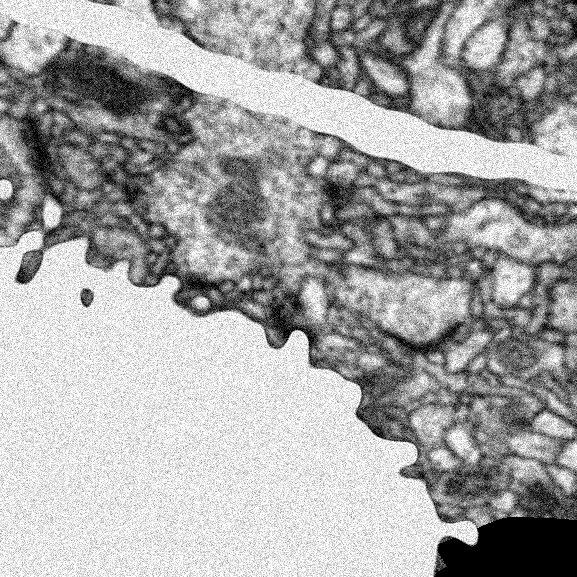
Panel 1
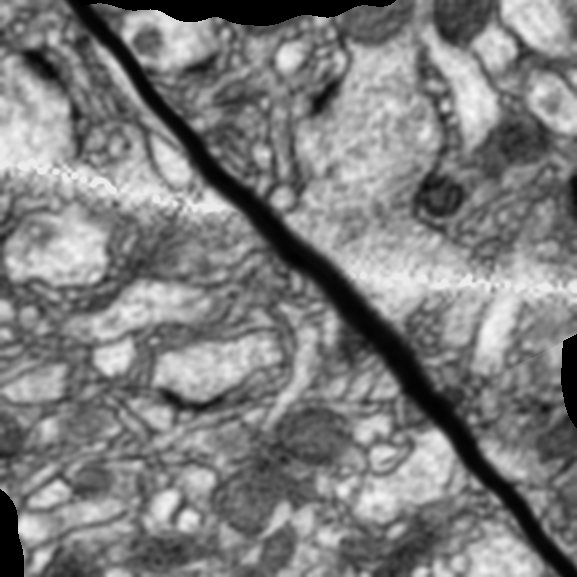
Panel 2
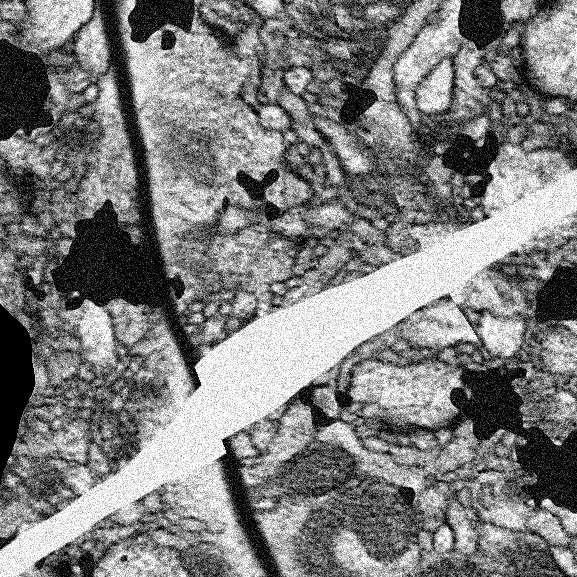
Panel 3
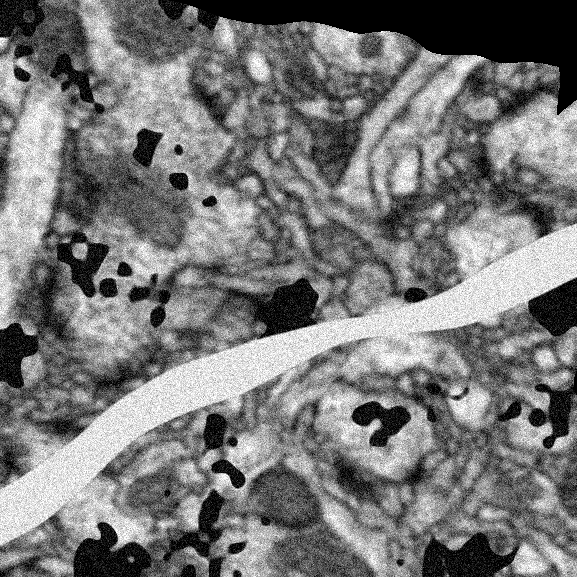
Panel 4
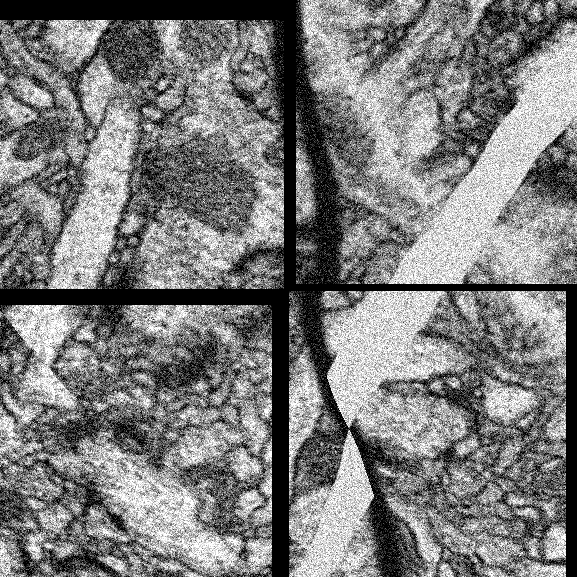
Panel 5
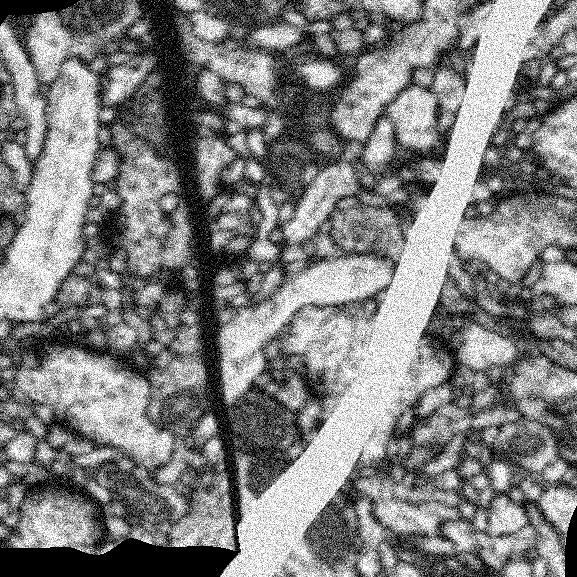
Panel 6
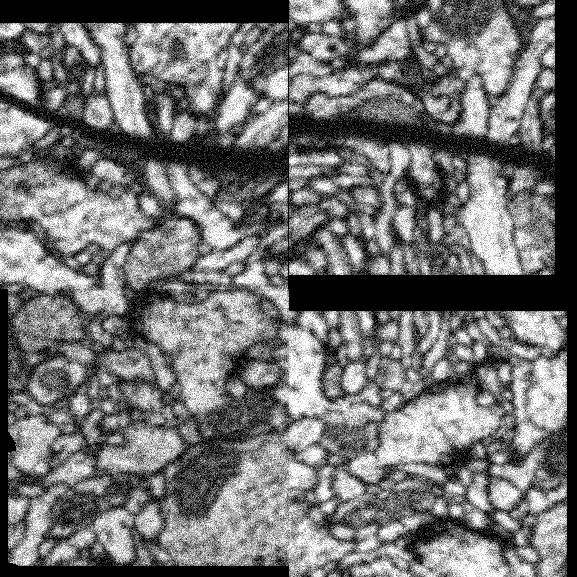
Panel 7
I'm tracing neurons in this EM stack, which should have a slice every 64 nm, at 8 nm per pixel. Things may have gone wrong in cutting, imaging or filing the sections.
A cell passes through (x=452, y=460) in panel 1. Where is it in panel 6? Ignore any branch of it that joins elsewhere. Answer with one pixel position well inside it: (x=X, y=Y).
(x=388, y=558)

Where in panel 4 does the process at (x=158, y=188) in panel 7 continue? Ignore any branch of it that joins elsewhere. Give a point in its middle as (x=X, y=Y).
(x=426, y=109)

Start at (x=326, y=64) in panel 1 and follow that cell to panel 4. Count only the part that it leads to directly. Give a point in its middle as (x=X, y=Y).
(x=249, y=184)

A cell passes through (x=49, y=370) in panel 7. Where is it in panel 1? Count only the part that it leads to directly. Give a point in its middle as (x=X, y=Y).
(x=526, y=356)

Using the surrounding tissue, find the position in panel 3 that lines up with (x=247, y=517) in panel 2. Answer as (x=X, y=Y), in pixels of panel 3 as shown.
(x=391, y=542)

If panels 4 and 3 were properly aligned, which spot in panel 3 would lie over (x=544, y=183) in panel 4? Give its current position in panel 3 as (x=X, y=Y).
(x=572, y=111)

